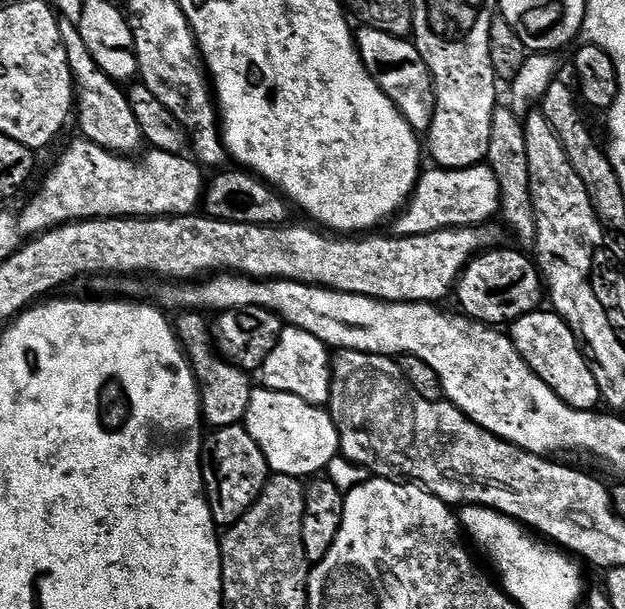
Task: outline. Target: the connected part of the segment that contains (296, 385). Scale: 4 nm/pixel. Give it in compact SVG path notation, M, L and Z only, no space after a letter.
M285 326L278 337L278 345L274 345L270 357L260 366L258 379L263 386L278 393L294 393L294 397L302 397L315 407L324 407L332 392L332 360L330 348L314 333L306 333L306 329Z

